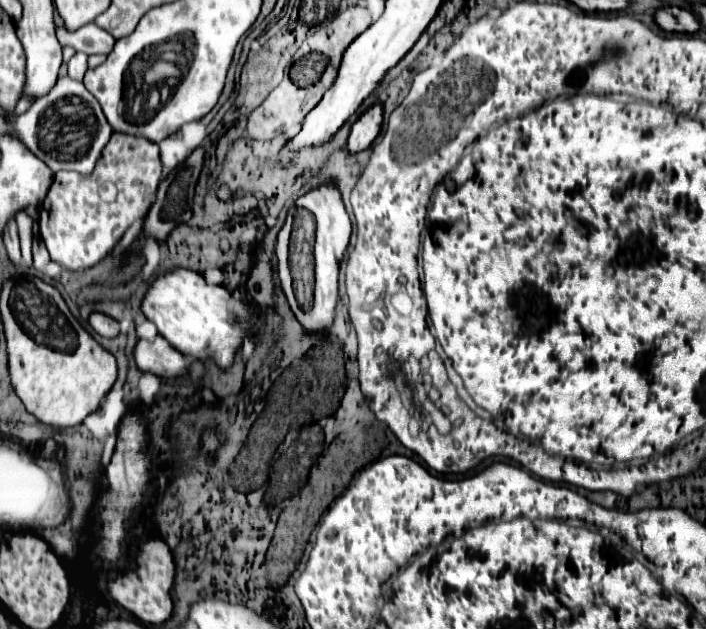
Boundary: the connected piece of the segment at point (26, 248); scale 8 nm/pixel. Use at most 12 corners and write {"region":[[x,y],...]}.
{"region":[[24,211],[16,215],[22,265],[32,267],[32,225]]}

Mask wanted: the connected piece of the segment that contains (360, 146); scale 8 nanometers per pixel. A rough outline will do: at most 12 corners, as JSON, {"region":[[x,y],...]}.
{"region":[[382,105],[354,123],[346,151],[366,151],[378,137]]}

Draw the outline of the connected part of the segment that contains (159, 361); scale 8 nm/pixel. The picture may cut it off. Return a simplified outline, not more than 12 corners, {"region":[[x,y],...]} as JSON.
{"region":[[160,335],[140,339],[134,359],[164,379],[188,373],[184,355]]}

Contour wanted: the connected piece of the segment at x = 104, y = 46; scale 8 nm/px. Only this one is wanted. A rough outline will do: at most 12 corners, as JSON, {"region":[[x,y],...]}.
{"region":[[84,25],[74,33],[56,27],[58,41],[86,55],[108,55],[116,43],[110,33]]}

